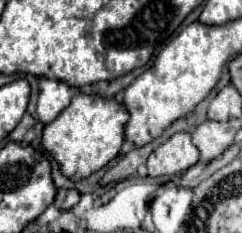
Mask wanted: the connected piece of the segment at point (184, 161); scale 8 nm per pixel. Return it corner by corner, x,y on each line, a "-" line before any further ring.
175,133
167,143
159,145
147,159
149,177
183,173
199,161
199,151
191,143
189,133

